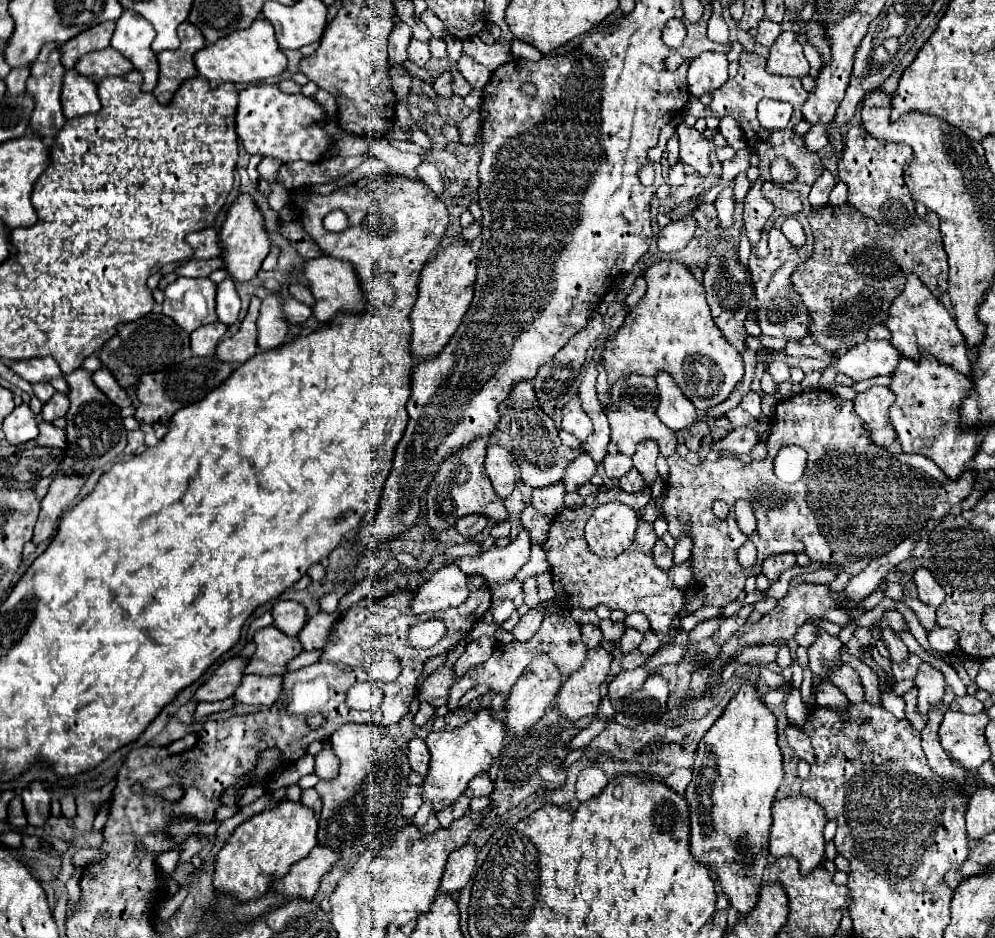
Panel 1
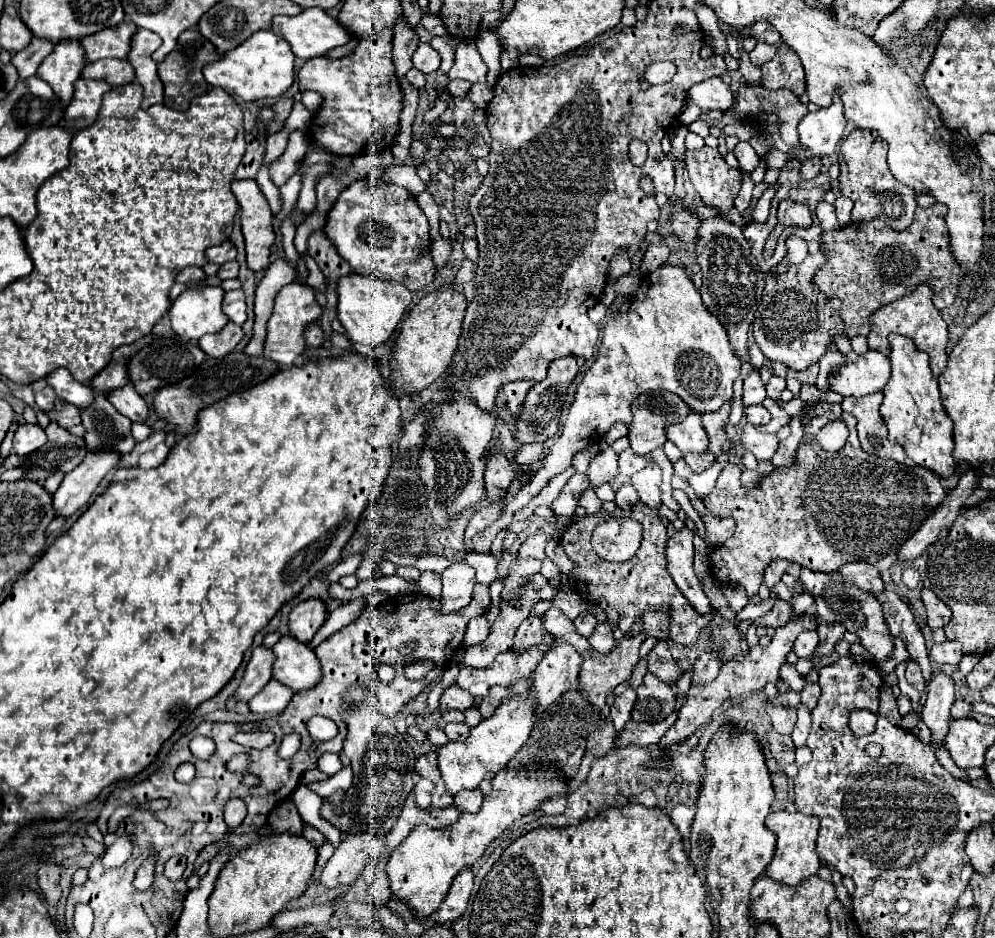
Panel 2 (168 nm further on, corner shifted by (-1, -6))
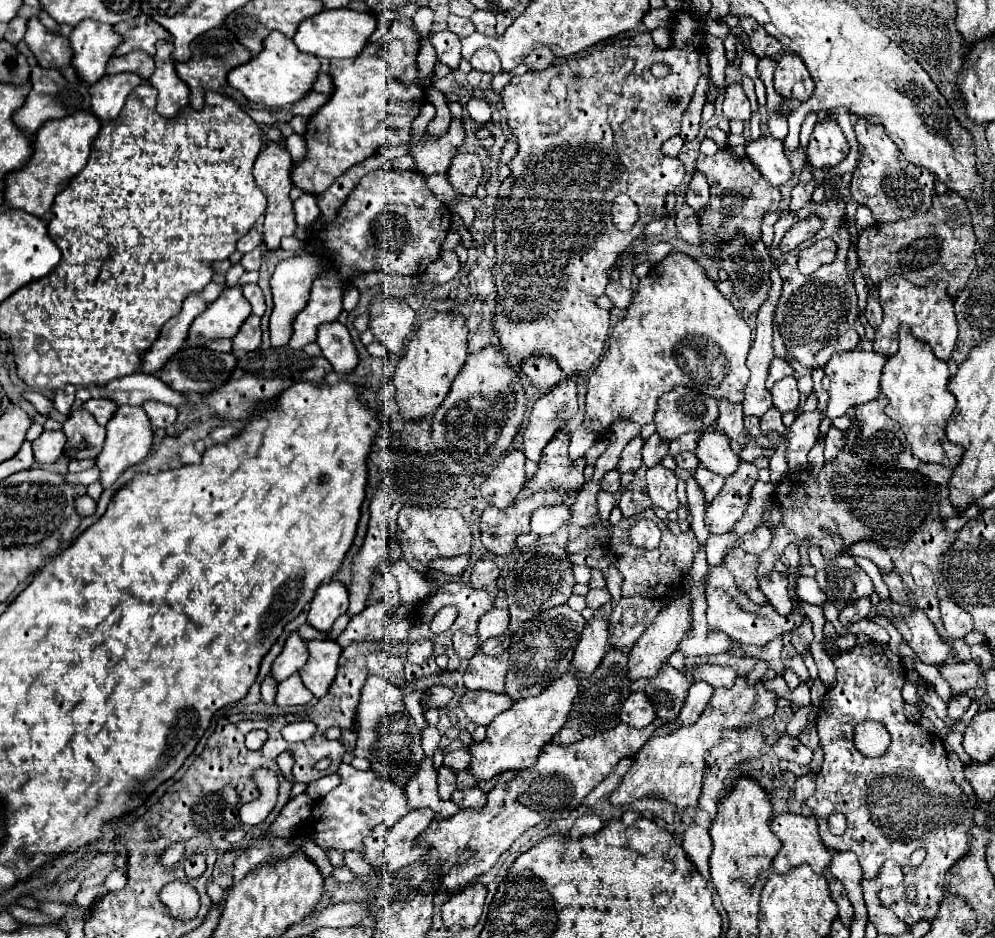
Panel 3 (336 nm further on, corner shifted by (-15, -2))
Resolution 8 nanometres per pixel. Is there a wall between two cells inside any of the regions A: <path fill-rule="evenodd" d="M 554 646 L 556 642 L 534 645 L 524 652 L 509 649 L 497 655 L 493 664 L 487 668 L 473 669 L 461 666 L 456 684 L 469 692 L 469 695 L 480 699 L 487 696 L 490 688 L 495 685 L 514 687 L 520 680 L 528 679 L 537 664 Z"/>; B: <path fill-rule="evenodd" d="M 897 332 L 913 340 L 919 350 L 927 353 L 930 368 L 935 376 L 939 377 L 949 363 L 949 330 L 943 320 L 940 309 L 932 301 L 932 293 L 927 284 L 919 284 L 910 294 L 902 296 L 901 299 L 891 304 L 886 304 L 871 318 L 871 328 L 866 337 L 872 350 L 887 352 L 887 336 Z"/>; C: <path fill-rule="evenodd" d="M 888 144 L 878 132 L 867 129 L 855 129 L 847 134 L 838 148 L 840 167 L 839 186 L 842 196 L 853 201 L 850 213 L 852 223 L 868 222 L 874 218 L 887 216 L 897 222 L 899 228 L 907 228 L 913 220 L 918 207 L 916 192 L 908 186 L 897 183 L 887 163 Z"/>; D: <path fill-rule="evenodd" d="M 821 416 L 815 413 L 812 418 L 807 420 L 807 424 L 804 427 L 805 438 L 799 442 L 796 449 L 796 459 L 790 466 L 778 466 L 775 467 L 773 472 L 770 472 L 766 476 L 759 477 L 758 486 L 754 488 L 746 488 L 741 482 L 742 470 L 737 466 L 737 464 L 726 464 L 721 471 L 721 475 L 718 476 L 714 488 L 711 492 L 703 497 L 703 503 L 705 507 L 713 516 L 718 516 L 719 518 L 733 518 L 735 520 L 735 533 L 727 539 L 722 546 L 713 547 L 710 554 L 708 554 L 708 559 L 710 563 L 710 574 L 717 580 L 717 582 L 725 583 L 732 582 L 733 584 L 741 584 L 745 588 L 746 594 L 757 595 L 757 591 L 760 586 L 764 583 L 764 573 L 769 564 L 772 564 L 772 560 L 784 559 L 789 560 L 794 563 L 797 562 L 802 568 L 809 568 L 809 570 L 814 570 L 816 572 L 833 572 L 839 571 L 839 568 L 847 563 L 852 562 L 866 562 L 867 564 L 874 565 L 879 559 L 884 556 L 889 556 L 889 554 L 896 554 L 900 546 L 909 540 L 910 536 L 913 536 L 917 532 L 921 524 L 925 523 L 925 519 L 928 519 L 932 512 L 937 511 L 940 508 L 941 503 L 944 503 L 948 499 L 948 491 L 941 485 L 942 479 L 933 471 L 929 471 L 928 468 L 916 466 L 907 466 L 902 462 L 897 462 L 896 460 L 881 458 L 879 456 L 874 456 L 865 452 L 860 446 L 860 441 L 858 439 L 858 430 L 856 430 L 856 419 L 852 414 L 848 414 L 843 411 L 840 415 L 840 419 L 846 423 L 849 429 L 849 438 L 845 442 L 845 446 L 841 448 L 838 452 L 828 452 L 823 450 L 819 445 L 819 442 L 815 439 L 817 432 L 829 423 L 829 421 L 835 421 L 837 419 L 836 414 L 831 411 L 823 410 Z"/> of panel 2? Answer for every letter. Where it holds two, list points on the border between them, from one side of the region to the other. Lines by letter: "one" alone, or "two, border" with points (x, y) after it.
A: one
B: one
C: one
D: one

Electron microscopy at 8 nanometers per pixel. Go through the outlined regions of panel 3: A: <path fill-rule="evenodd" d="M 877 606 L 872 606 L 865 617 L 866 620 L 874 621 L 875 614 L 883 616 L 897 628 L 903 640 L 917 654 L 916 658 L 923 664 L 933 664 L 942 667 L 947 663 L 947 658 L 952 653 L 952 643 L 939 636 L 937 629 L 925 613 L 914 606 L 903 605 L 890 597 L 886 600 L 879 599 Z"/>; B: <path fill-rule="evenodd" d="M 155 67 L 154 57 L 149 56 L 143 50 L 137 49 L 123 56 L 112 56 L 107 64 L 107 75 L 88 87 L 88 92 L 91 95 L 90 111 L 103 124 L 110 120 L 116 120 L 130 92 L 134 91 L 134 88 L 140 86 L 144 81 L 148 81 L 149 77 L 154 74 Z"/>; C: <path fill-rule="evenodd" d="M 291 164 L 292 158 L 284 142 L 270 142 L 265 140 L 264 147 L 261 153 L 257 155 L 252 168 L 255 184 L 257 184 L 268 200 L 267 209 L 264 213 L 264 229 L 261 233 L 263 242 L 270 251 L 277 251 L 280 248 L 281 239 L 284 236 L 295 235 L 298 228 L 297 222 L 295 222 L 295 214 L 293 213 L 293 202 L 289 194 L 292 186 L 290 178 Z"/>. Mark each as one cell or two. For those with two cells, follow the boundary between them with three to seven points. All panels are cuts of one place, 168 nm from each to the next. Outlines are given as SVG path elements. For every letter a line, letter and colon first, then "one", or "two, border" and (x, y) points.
A: one
B: two, border (107, 75), (129, 71), (139, 75), (143, 81)
C: one

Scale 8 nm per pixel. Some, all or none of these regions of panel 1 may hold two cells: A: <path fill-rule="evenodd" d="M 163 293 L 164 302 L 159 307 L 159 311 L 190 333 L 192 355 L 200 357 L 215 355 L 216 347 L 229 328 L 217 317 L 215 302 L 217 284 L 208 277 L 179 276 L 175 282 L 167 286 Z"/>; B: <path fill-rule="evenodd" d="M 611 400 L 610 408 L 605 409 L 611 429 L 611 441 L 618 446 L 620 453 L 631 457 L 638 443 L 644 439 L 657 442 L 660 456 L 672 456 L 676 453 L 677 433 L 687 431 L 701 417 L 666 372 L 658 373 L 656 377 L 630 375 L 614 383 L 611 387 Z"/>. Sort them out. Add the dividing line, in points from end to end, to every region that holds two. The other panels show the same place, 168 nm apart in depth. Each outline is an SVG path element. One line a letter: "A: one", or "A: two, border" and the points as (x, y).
A: two, border (217, 321), (201, 325), (190, 333)
B: two, border (655, 377), (654, 380), (658, 391), (658, 405), (655, 413), (665, 425), (676, 433)

